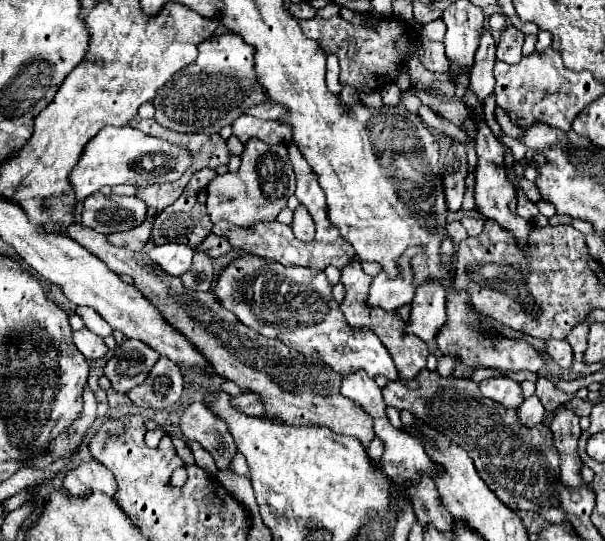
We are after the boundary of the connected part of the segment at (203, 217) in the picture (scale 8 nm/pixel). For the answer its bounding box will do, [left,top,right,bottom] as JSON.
[152,168,216,246]

